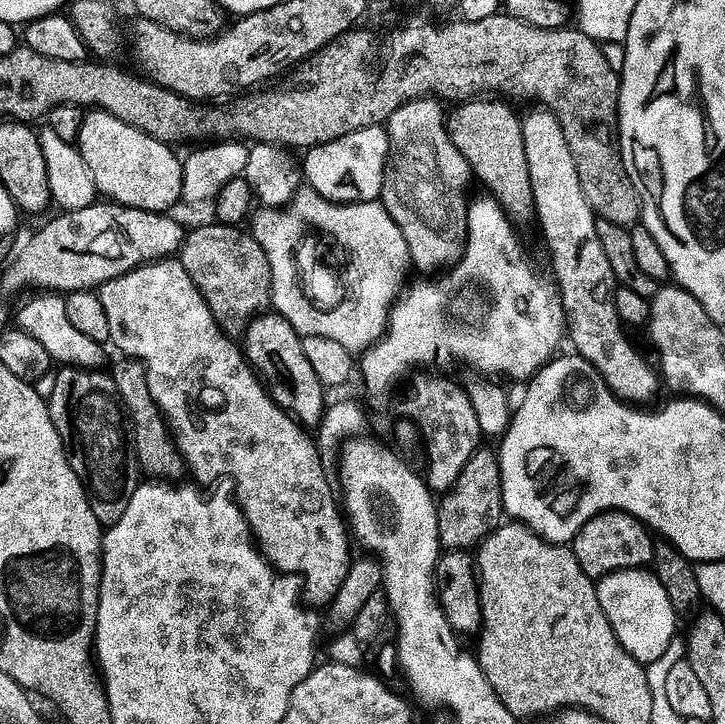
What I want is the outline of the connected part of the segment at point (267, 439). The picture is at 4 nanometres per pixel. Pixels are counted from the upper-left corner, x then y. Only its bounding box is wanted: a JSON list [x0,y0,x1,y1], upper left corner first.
[98,258,354,605]

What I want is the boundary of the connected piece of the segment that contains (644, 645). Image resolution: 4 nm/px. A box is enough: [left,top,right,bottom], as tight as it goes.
[596,568,678,666]

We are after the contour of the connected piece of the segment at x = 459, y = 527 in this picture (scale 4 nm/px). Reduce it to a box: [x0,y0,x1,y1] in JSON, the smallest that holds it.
[436,446,506,552]

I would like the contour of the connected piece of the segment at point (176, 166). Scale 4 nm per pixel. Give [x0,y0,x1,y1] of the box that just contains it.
[78,110,184,213]

